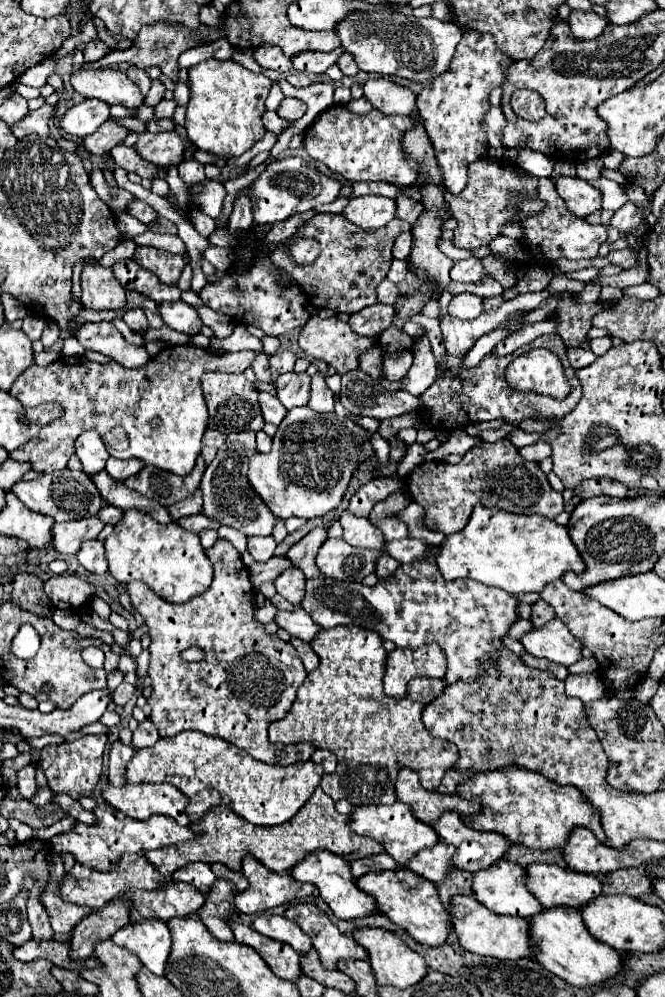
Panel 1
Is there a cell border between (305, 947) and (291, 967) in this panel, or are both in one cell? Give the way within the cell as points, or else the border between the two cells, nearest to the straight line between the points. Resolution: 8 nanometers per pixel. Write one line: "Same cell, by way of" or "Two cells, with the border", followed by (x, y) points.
Two cells, with the border (250, 924), (256, 932), (262, 933), (265, 937), (275, 939), (275, 941), (290, 945), (302, 956)

